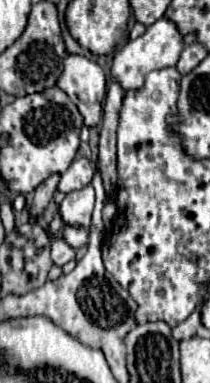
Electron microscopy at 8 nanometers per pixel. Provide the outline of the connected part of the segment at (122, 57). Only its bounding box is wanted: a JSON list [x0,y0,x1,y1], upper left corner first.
[112,16,184,90]

